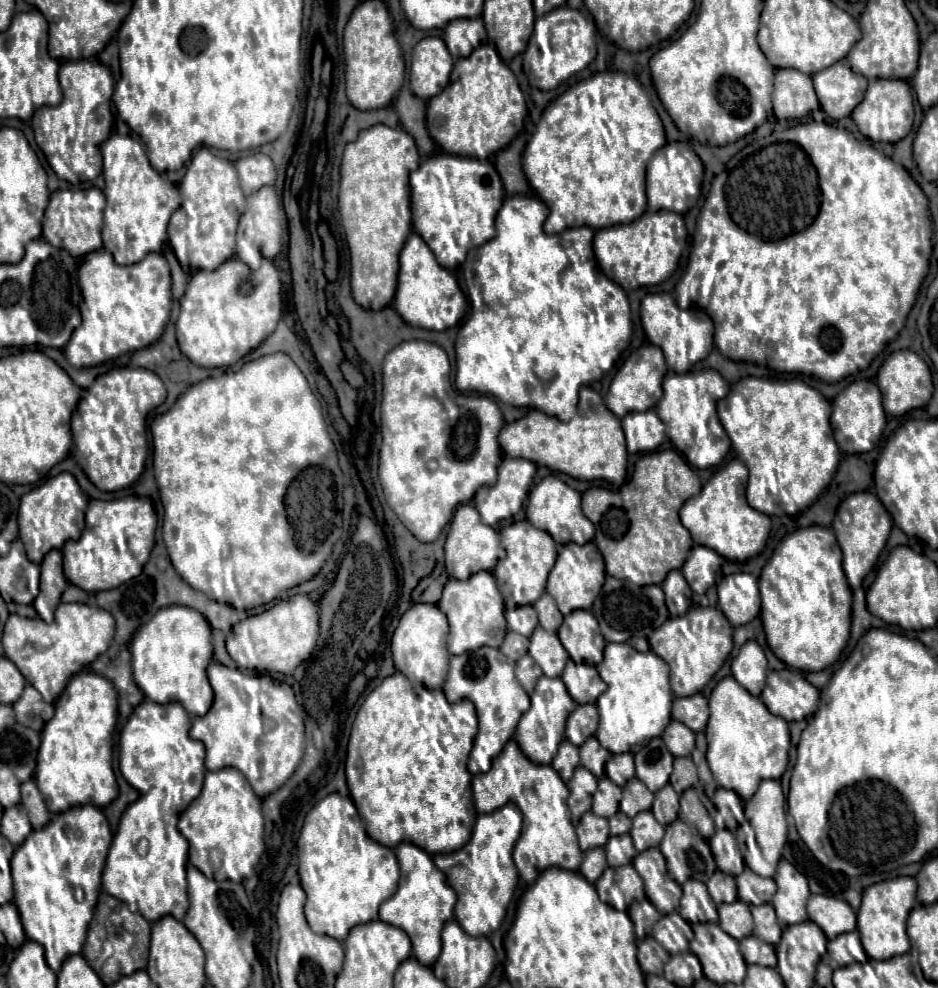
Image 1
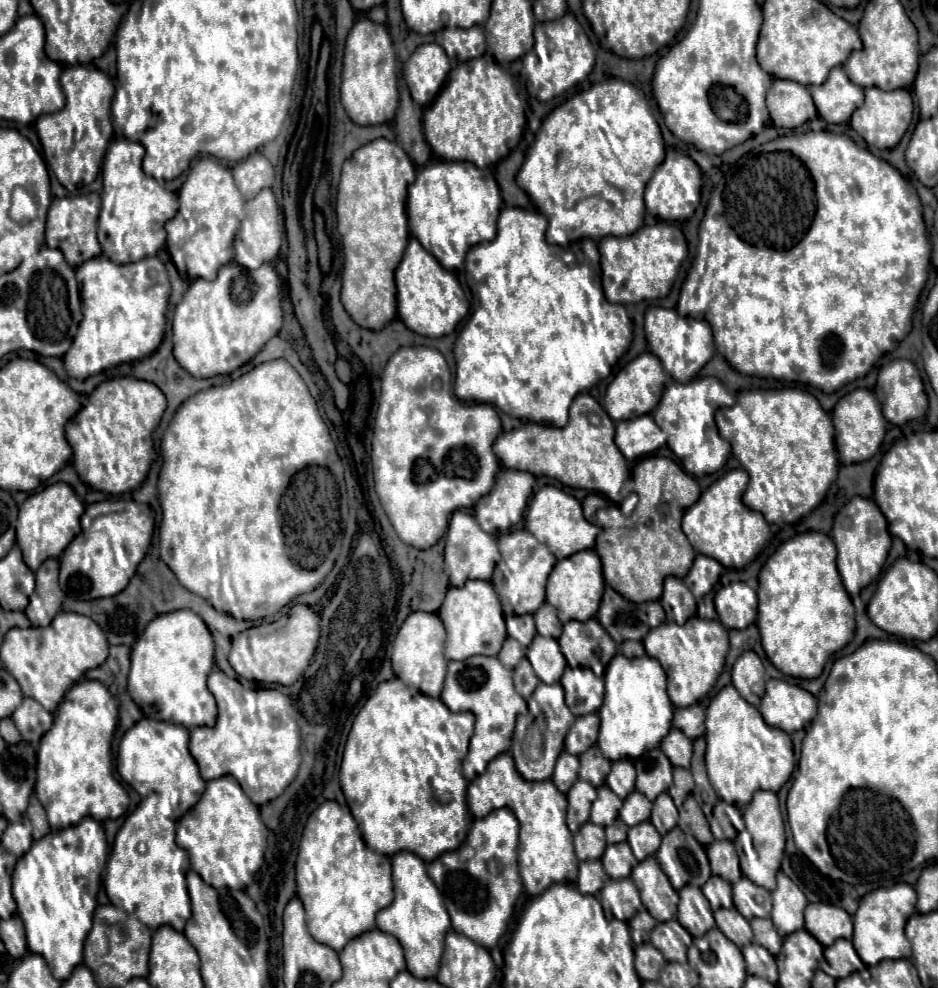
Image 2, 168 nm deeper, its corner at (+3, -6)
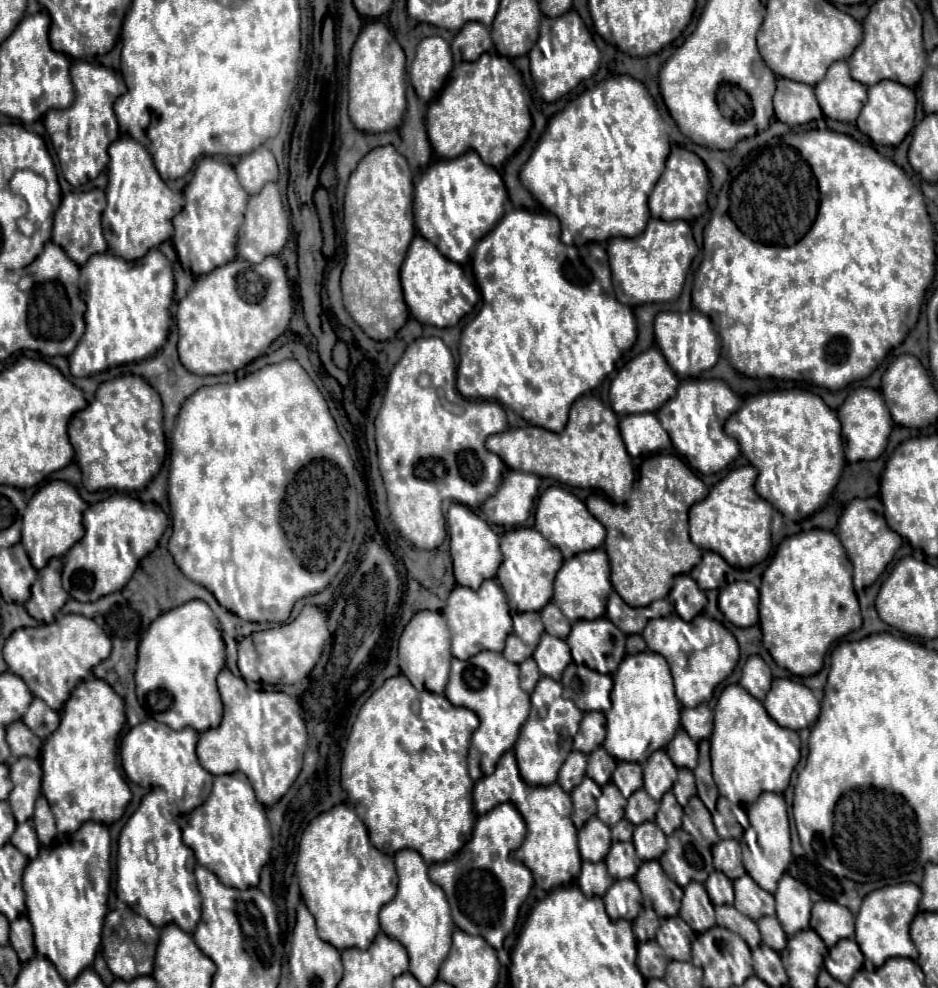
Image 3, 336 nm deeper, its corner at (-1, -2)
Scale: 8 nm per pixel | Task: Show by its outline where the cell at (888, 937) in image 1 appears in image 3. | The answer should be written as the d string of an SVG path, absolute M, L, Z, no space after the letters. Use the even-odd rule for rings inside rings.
M914 883L888 885L882 889L876 889L864 897L860 913L856 917L856 923L858 923L856 935L858 937L854 937L854 939L860 945L860 951L864 951L864 957L870 959L876 967L884 965L884 961L890 957L918 959L918 951L908 933L912 919L918 913L918 903L920 903L920 887Z

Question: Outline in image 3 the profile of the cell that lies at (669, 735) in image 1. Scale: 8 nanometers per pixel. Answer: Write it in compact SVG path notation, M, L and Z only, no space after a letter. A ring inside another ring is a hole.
M680 727L672 741L666 745L668 757L676 763L676 767L688 767L694 769L698 763L698 745L696 741Z

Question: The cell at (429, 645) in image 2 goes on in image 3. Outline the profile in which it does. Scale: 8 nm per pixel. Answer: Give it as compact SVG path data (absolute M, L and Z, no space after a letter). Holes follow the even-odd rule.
M418 611L410 623L404 627L400 639L398 639L398 665L400 671L410 679L418 679L424 689L432 693L444 693L444 687L448 683L450 673L450 631L446 625L446 619L438 611Z

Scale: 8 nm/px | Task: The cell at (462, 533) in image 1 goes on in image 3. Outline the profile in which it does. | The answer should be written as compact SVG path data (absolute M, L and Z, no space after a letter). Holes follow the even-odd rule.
M452 503L446 513L446 521L450 531L450 557L454 563L456 583L470 589L478 589L484 579L494 579L502 563L502 551L500 537L492 531L492 527L462 503Z

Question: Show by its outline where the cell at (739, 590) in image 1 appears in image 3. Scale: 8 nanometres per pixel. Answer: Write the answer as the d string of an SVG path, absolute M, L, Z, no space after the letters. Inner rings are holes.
M748 581L726 585L718 595L718 607L736 627L752 627L758 623L758 589Z

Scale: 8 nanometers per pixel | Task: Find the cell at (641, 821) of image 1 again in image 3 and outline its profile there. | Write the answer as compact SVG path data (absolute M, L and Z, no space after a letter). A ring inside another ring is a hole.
M642 823L634 829L634 839L632 839L638 857L642 861L648 859L658 859L666 851L666 835L656 827L656 823Z

